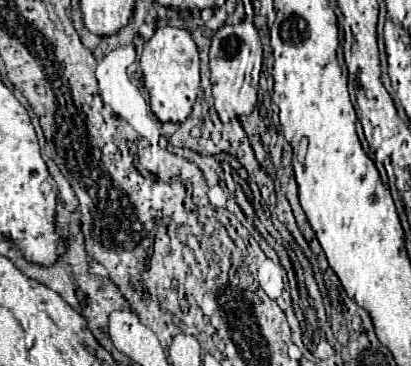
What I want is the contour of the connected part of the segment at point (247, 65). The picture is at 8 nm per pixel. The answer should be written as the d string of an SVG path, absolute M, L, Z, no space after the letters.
M245 18L238 25L222 25L212 37L210 47L210 81L214 93L214 107L220 119L226 123L234 117L250 115L257 103L259 77L263 61L263 49L253 20Z

